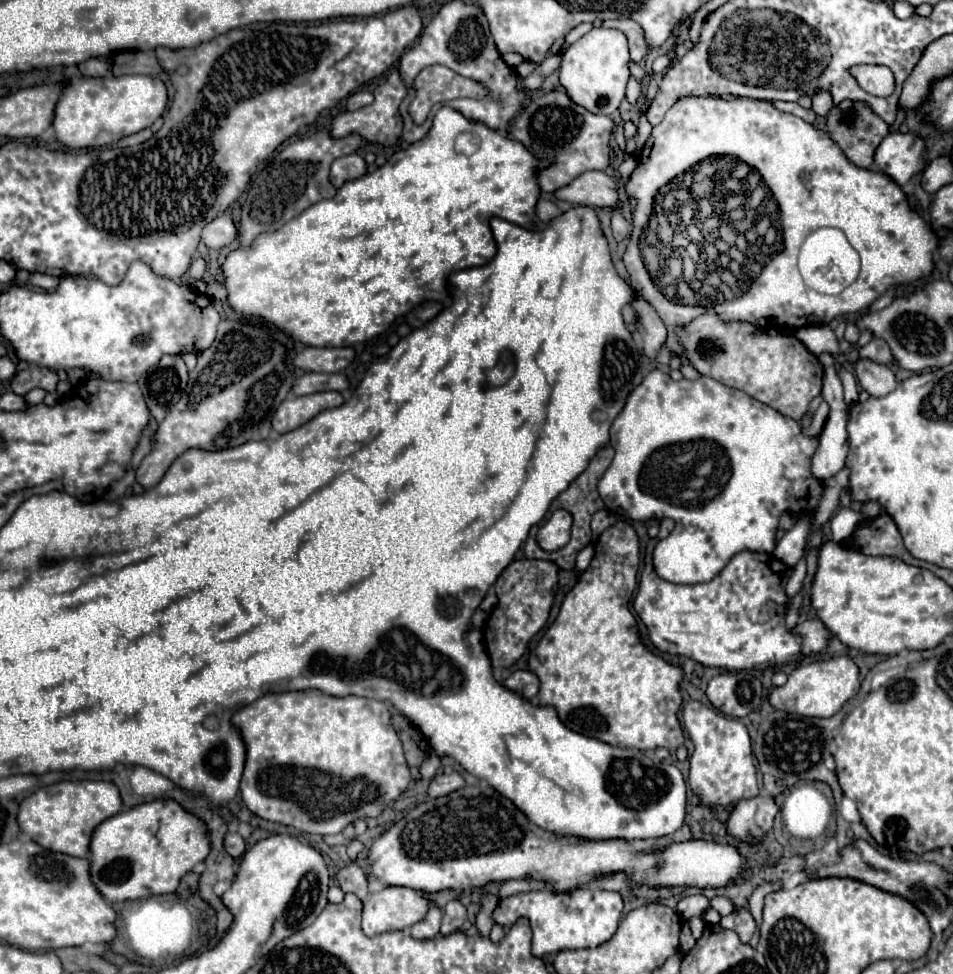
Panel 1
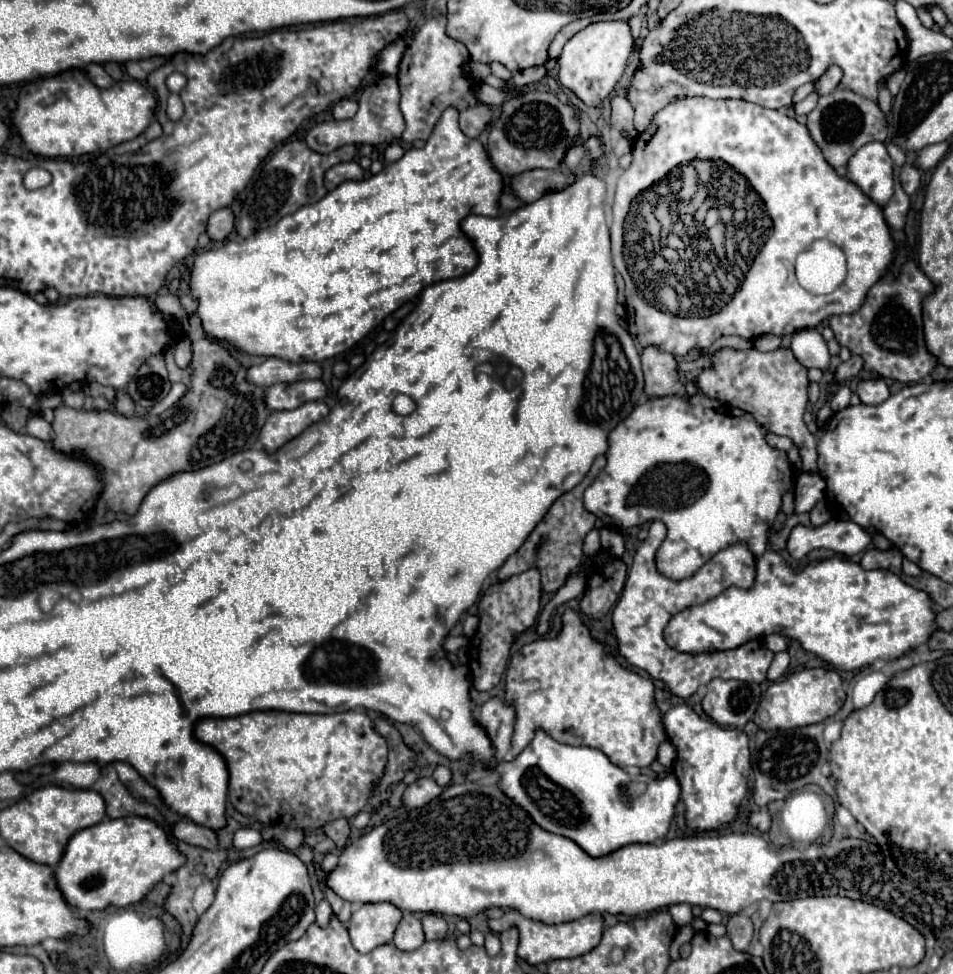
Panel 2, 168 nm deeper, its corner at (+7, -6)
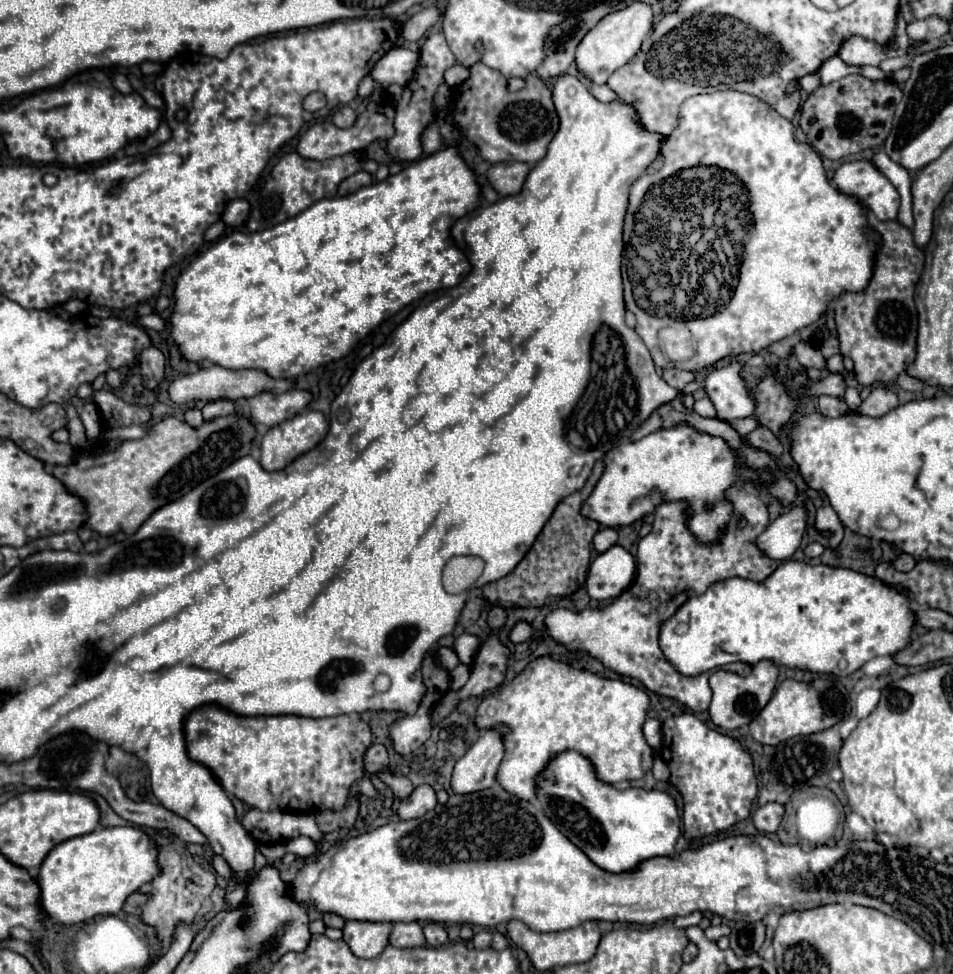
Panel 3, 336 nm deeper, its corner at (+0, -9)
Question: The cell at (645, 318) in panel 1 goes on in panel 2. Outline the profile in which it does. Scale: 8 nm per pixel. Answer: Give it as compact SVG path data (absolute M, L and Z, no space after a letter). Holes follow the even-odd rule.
M657 347L643 349L641 353L645 373L645 395L647 399L677 395L689 399L683 381L677 373L677 361L671 353L663 353Z

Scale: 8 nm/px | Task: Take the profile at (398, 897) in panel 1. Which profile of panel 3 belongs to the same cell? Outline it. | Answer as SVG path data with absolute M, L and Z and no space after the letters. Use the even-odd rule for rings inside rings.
M348 920L344 926L344 940L360 958L376 958L386 946L392 932L390 922L360 922Z

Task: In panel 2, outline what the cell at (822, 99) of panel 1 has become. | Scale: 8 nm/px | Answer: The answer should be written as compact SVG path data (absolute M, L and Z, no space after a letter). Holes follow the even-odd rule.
M831 65L831 67L821 75L821 79L815 83L815 89L819 91L819 95L831 93L831 91L837 87L837 83L841 81L841 77L843 77L843 69L841 69L839 65Z

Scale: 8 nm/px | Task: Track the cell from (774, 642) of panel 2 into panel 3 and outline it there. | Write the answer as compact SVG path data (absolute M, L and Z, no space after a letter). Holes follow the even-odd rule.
M760 660L754 664L750 676L738 676L734 672L726 670L716 670L710 674L710 688L712 688L712 704L710 704L710 720L726 730L740 728L744 724L750 724L760 710L768 704L772 698L774 686L778 678L778 664L772 664L772 660Z

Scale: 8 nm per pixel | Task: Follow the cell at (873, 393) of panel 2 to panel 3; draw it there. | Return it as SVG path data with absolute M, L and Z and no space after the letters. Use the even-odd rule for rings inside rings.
M876 386L870 392L870 396L862 402L862 406L858 408L858 412L864 414L864 416L878 418L878 416L884 416L886 412L890 412L896 406L898 406L898 396L892 390L884 388L884 386Z

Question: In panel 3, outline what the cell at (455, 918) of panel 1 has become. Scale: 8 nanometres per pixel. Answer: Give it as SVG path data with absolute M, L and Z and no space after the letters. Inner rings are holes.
M428 922L424 926L424 936L426 936L428 946L444 946L448 942L446 928L442 924L436 924L436 922Z

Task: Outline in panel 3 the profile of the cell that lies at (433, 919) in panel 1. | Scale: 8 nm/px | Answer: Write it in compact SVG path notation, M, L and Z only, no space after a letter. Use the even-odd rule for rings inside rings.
M398 922L392 928L390 944L398 948L422 948L426 946L426 938L418 922Z

